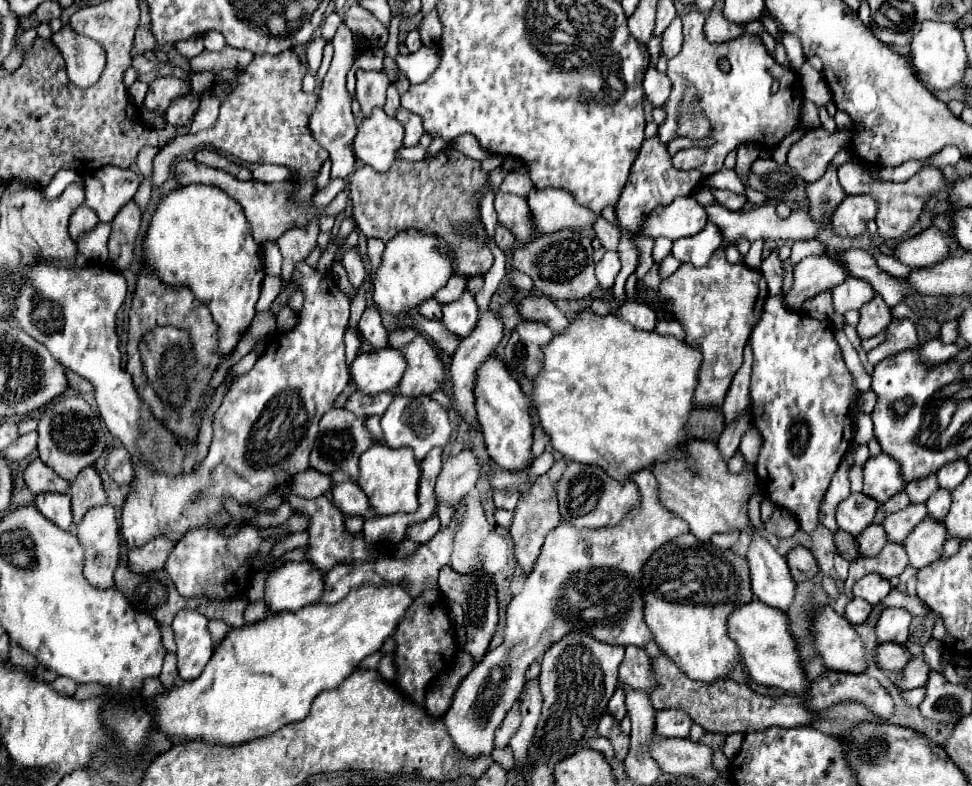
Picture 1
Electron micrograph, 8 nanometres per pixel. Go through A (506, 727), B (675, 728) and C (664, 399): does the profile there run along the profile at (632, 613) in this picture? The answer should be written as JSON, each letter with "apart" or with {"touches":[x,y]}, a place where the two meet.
{"A":{"touches":[502,720]},"B":"apart","C":{"touches":[640,471]}}

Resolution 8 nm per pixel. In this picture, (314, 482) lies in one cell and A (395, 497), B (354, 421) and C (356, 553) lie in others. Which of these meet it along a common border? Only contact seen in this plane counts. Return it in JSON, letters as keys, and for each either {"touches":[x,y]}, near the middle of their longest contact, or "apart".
{"A":"apart","B":{"touches":[319,471]},"C":{"touches":[300,497]}}

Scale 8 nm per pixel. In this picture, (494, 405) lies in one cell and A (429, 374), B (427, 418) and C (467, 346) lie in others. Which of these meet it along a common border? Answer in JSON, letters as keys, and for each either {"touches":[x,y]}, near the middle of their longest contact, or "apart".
{"A":"apart","B":"apart","C":{"touches":[474,392]}}

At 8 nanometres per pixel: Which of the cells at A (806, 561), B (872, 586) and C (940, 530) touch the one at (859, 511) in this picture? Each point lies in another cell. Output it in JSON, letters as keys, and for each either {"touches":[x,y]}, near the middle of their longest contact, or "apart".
{"A":"apart","B":"apart","C":"apart"}

